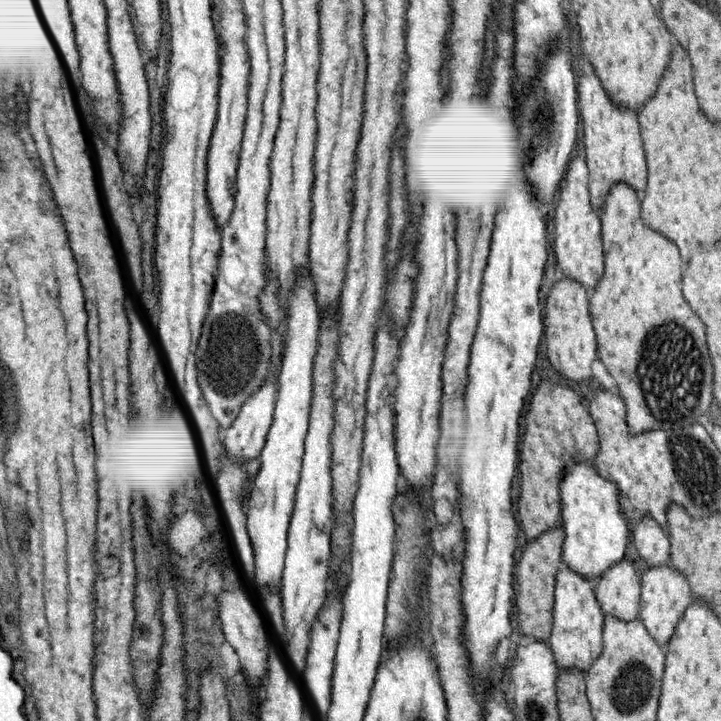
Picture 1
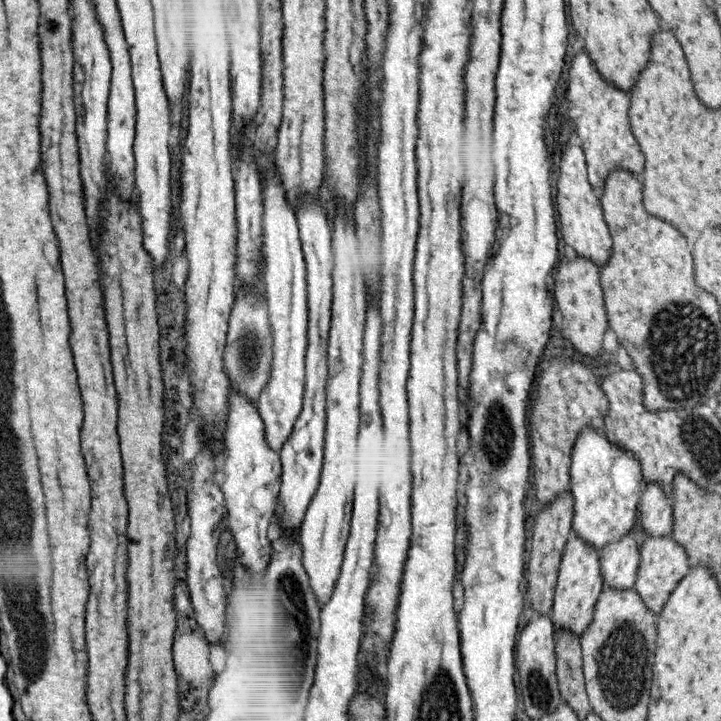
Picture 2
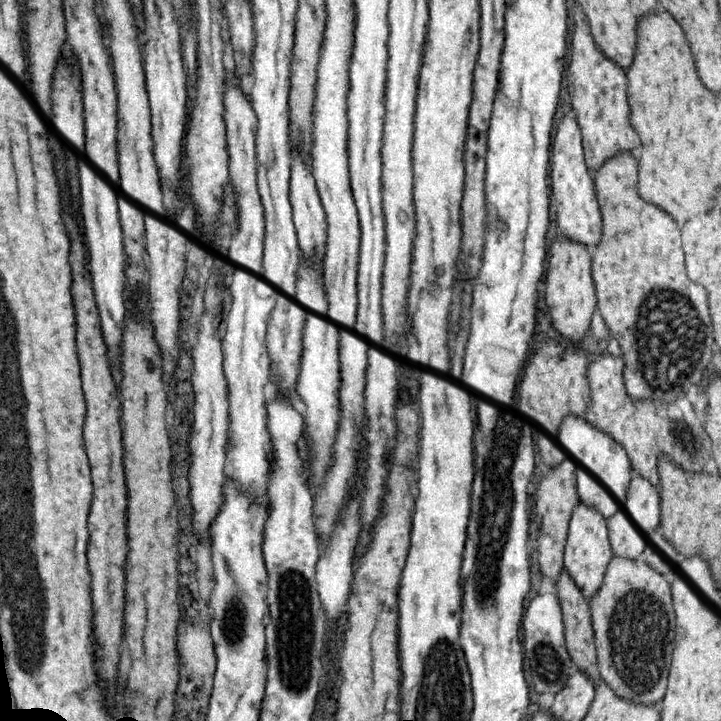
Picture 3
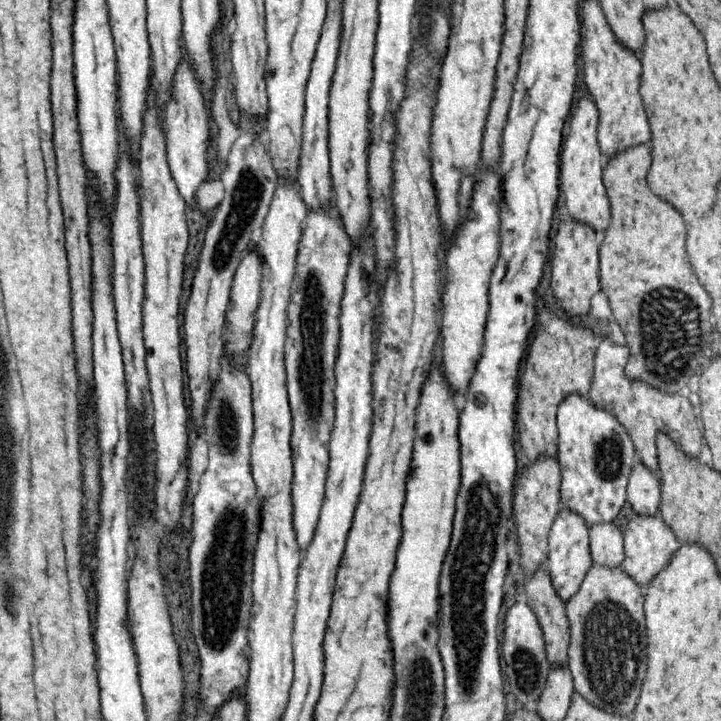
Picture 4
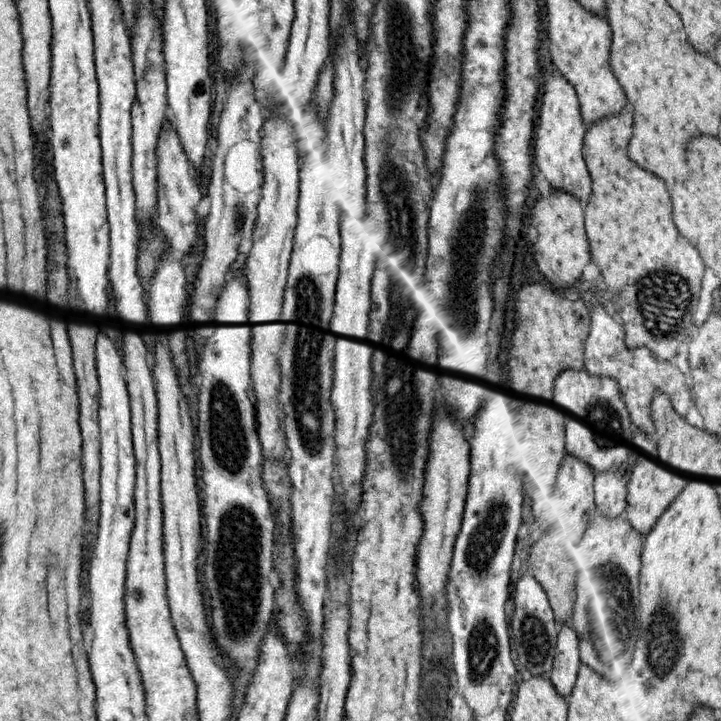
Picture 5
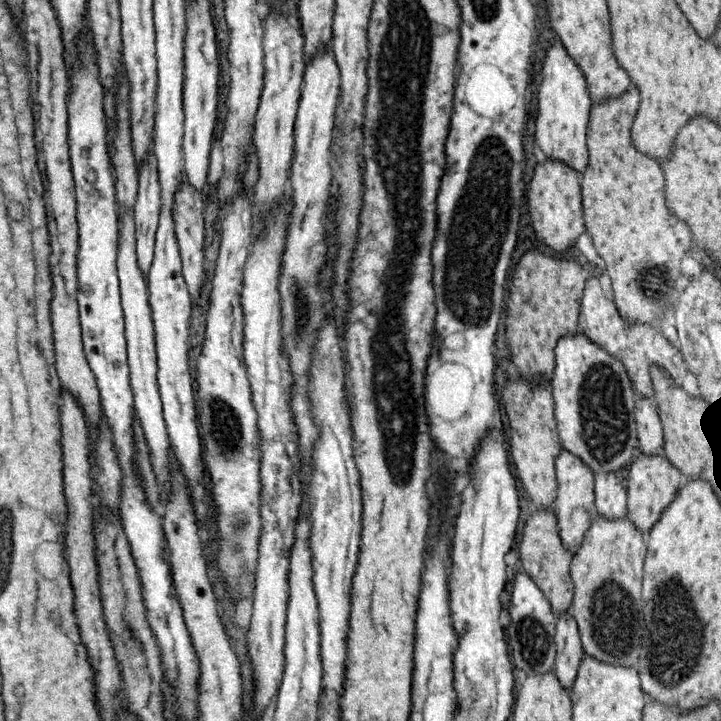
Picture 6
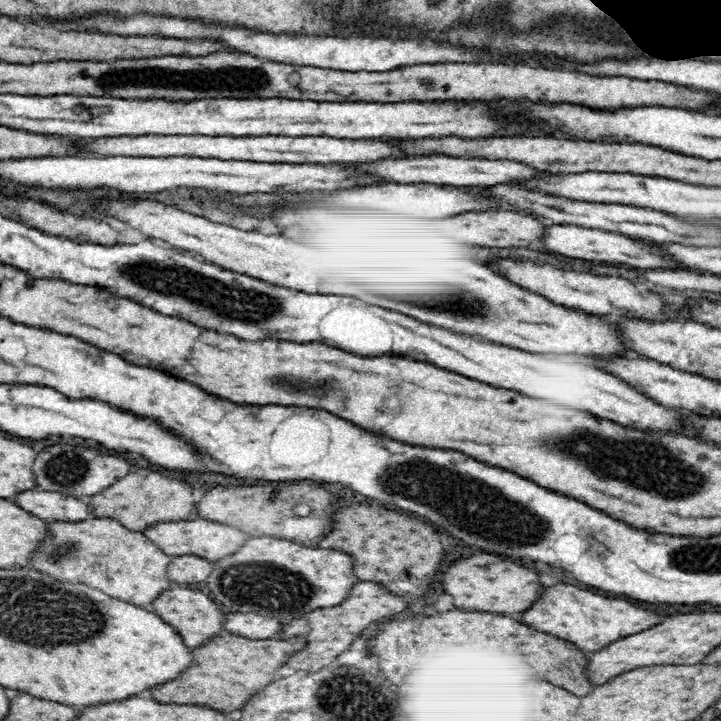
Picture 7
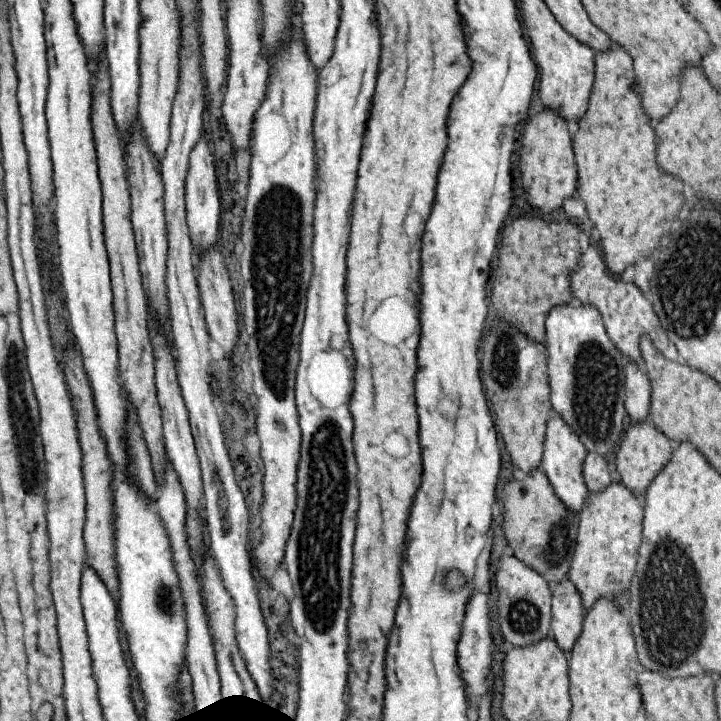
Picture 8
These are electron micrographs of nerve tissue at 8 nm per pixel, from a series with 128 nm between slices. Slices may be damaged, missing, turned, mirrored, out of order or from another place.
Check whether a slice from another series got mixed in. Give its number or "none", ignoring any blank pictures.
none

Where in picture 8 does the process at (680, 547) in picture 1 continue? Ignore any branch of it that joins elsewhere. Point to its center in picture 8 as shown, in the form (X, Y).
(688, 406)

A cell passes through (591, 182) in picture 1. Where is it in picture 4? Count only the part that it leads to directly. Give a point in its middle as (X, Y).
(611, 73)

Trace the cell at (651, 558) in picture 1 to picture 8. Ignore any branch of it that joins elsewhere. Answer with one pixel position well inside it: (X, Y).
(637, 393)

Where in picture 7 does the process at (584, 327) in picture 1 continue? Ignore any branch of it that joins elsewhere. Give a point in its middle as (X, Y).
(486, 581)

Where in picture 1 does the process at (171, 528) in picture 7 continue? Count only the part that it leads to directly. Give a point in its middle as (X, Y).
(577, 627)

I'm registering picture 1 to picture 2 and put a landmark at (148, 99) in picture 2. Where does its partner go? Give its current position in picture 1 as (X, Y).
(124, 100)

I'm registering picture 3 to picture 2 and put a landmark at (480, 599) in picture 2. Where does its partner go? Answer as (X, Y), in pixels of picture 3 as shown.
(488, 583)

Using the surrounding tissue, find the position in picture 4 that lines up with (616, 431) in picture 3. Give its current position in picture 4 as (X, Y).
(619, 436)

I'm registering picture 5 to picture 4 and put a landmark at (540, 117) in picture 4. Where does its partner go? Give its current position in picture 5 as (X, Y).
(517, 118)

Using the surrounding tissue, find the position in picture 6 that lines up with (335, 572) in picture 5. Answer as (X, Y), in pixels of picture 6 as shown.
(333, 569)

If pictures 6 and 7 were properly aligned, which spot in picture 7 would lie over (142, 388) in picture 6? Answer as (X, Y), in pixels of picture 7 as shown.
(382, 148)

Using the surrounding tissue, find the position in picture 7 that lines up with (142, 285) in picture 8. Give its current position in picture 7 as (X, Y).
(480, 162)

